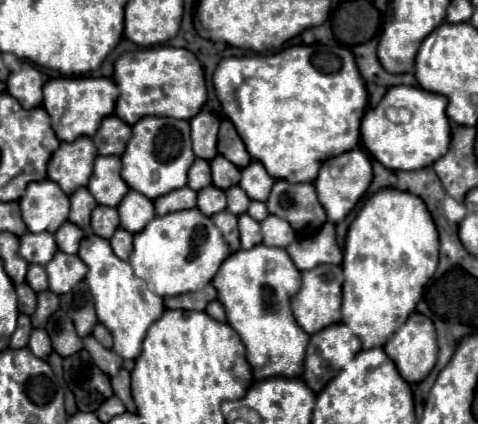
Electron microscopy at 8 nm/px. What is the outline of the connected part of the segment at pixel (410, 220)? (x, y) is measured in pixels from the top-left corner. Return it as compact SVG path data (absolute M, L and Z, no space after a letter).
M382 189L364 203L348 229L342 261L342 323L360 337L362 349L384 347L390 335L416 310L416 303L423 298L436 271L436 261L438 231L420 197Z

